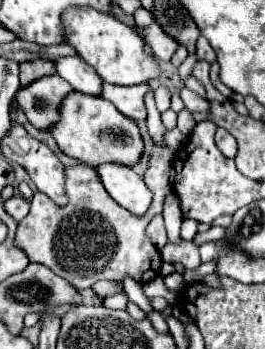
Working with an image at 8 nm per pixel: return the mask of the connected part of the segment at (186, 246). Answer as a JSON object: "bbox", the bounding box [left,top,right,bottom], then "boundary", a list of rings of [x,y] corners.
{"bbox":[161,242,201,270],"boundary":[[[181,242],[179,246],[175,244],[167,244],[163,250],[161,250],[161,256],[163,260],[167,262],[181,262],[187,270],[195,270],[199,264],[201,264],[201,258],[199,258],[199,250],[193,242]]]}

